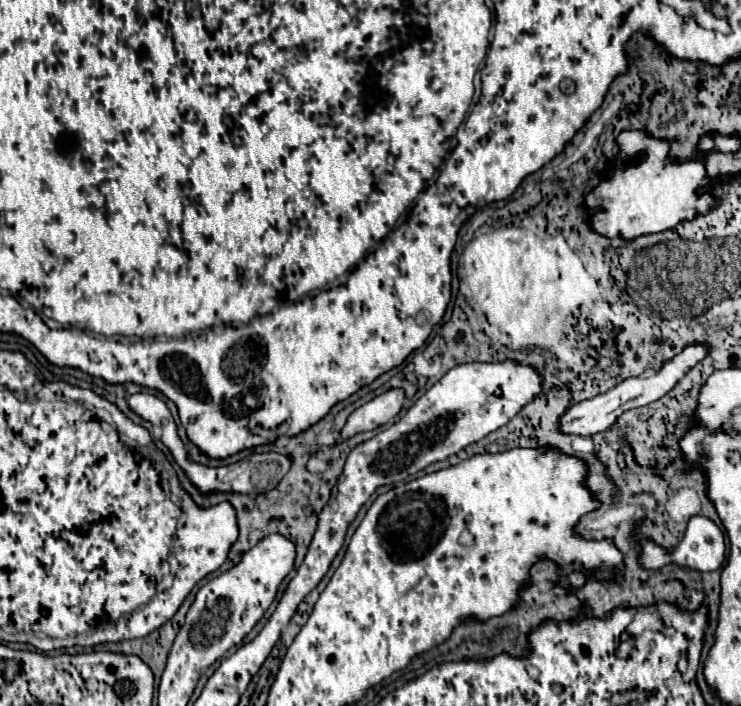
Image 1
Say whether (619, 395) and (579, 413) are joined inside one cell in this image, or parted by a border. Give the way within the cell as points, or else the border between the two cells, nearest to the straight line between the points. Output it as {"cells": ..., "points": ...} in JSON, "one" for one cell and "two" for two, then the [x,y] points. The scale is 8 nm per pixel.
{"cells":"one","points":[[599,403]]}

